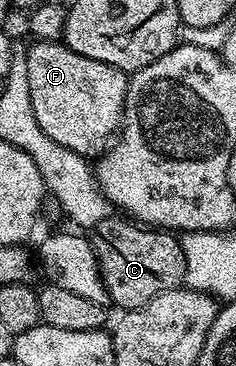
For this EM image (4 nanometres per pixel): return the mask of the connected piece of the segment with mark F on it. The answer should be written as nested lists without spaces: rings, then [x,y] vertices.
[[[36,40],[32,45],[27,49],[26,78],[38,126],[58,146],[66,146],[66,150],[74,150],[85,158],[99,157],[117,135],[124,115],[129,73],[106,62],[94,62],[94,58],[82,58],[82,54],[74,54],[63,42]]]

